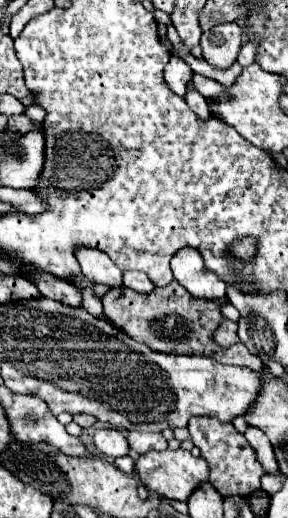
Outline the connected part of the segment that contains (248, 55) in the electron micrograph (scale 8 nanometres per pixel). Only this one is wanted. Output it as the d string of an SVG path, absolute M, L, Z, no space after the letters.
M247 40L247 44L243 44L243 48L241 48L241 52L239 52L239 56L237 56L237 62L241 64L241 66L249 66L249 64L253 64L255 62L255 52L257 52L257 48L259 48L259 40Z

